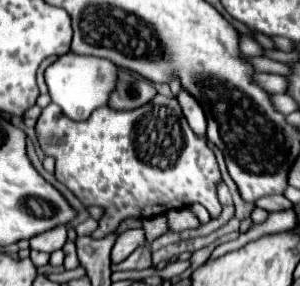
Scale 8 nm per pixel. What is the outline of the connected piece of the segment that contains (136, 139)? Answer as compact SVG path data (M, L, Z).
M157 94L151 102L135 110L113 110L109 106L97 108L87 120L69 120L57 104L43 108L37 120L37 136L43 152L55 158L55 176L63 182L85 206L105 208L97 231L91 237L100 239L111 234L125 218L153 218L169 210L181 210L191 204L203 204L211 218L221 214L221 204L217 198L217 182L221 180L217 160L213 150L207 146L205 138L193 134L185 122L183 110L177 98L167 98Z

